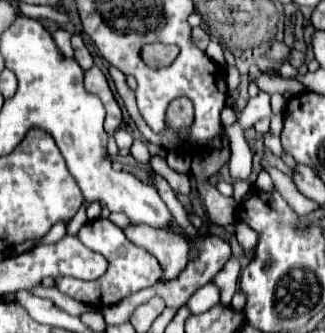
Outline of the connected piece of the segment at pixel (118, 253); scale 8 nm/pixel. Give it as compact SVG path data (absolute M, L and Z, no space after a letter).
M98 218L84 224L82 230L78 232L78 238L82 240L84 246L90 246L94 252L104 252L104 258L108 260L108 270L106 274L90 282L78 280L78 278L64 278L64 276L58 278L56 280L58 290L74 300L80 300L84 304L94 304L94 306L112 306L124 300L126 296L130 296L132 292L148 288L162 278L162 266L158 264L158 260L148 250L132 244L126 238L126 234L108 218Z

